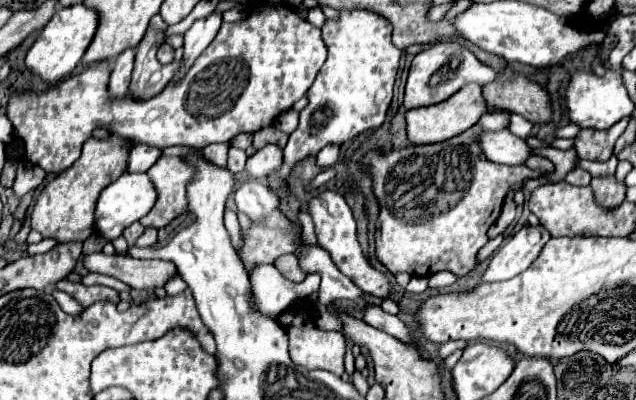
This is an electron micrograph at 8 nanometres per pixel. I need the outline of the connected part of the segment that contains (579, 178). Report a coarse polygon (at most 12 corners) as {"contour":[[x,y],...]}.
{"contour":[[572,169],[566,173],[564,181],[570,185],[588,185],[592,177],[586,171]]}

